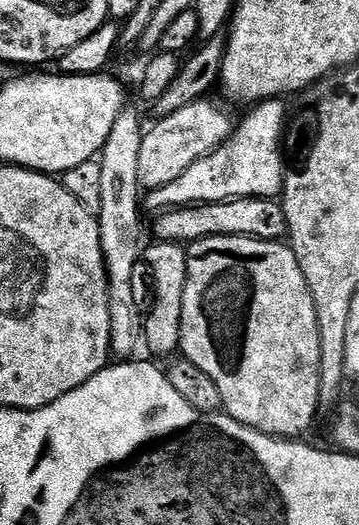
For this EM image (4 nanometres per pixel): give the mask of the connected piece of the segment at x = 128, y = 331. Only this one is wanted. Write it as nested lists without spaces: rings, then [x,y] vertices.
[[[124,108],[117,116],[117,120],[109,132],[109,138],[105,140],[103,149],[97,158],[97,163],[99,162],[99,210],[97,209],[97,217],[99,219],[99,231],[101,232],[101,252],[103,253],[103,264],[107,269],[107,300],[109,302],[109,316],[111,317],[111,353],[112,355],[118,356],[123,360],[130,359],[132,355],[134,355],[131,353],[133,353],[138,346],[141,346],[141,315],[139,315],[137,308],[133,304],[133,292],[129,288],[133,285],[133,268],[139,263],[139,261],[141,261],[141,255],[145,249],[145,241],[143,242],[143,220],[139,216],[139,206],[141,210],[141,187],[139,184],[139,177],[137,176],[137,159],[141,156],[141,144],[143,143],[144,133],[145,126],[142,126],[142,124],[139,123],[138,112],[135,110],[130,110],[130,108]]]

